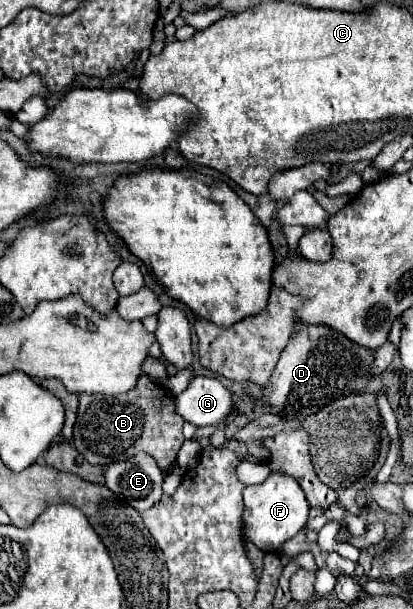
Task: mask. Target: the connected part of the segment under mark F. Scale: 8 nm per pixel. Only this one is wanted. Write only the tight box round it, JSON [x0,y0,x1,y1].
[243,473,309,551]

